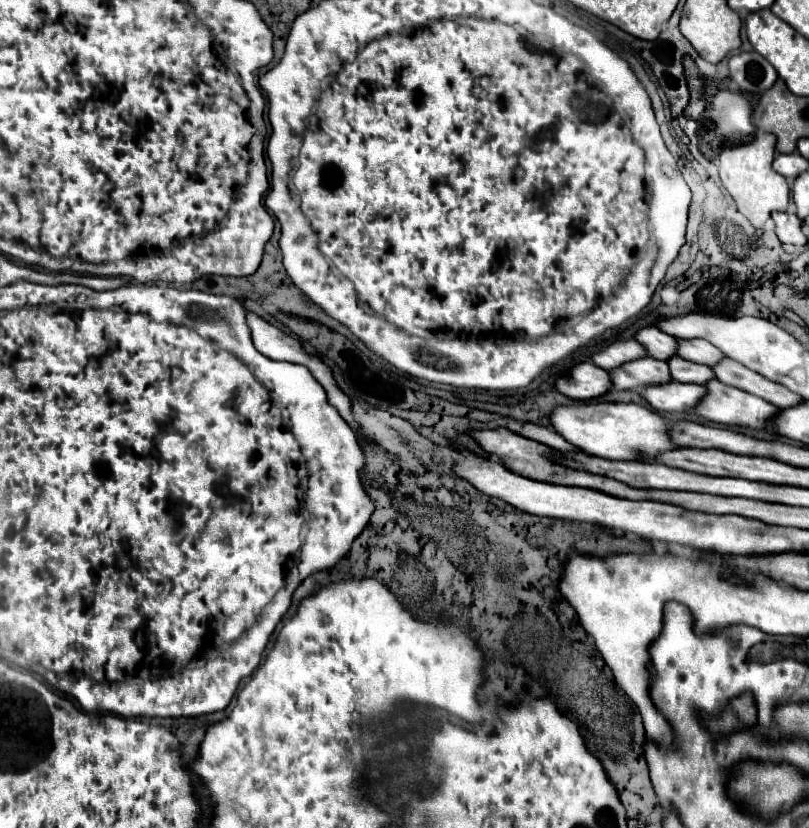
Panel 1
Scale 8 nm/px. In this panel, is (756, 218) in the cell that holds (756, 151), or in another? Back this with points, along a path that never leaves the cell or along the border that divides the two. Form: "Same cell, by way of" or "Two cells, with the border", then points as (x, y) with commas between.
Same cell, by way of (759, 185)

